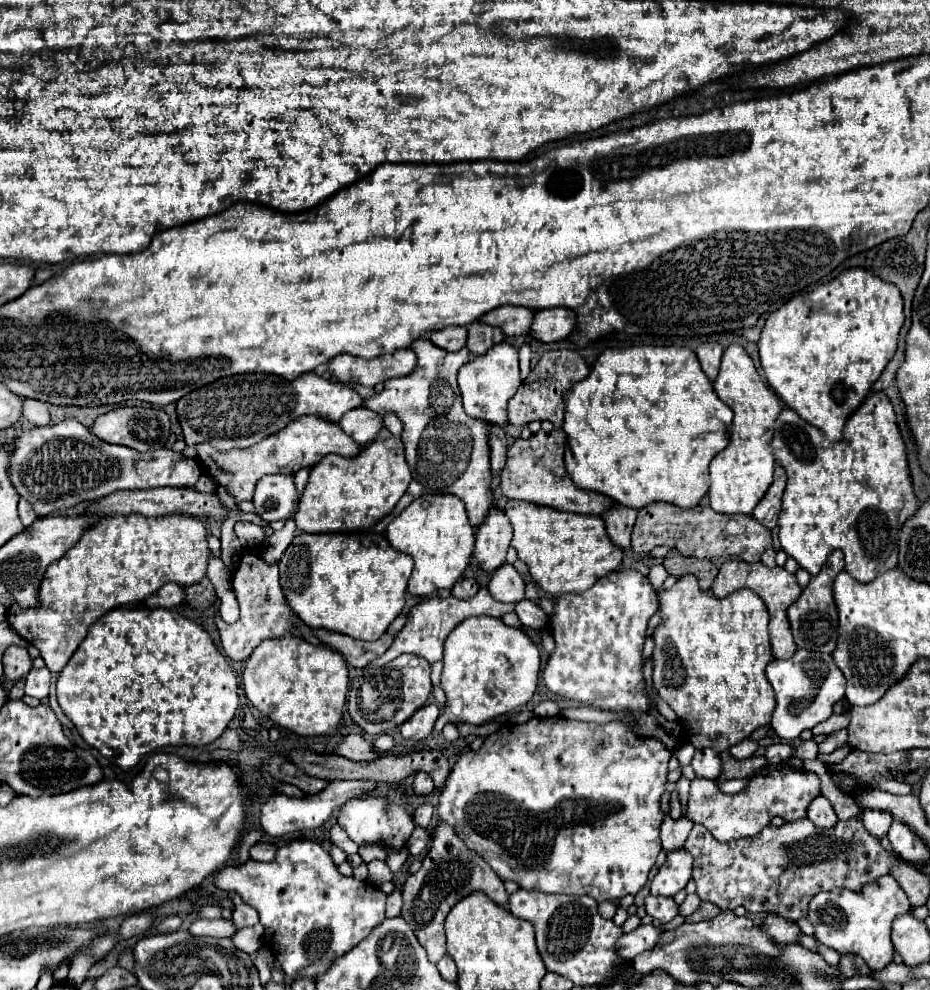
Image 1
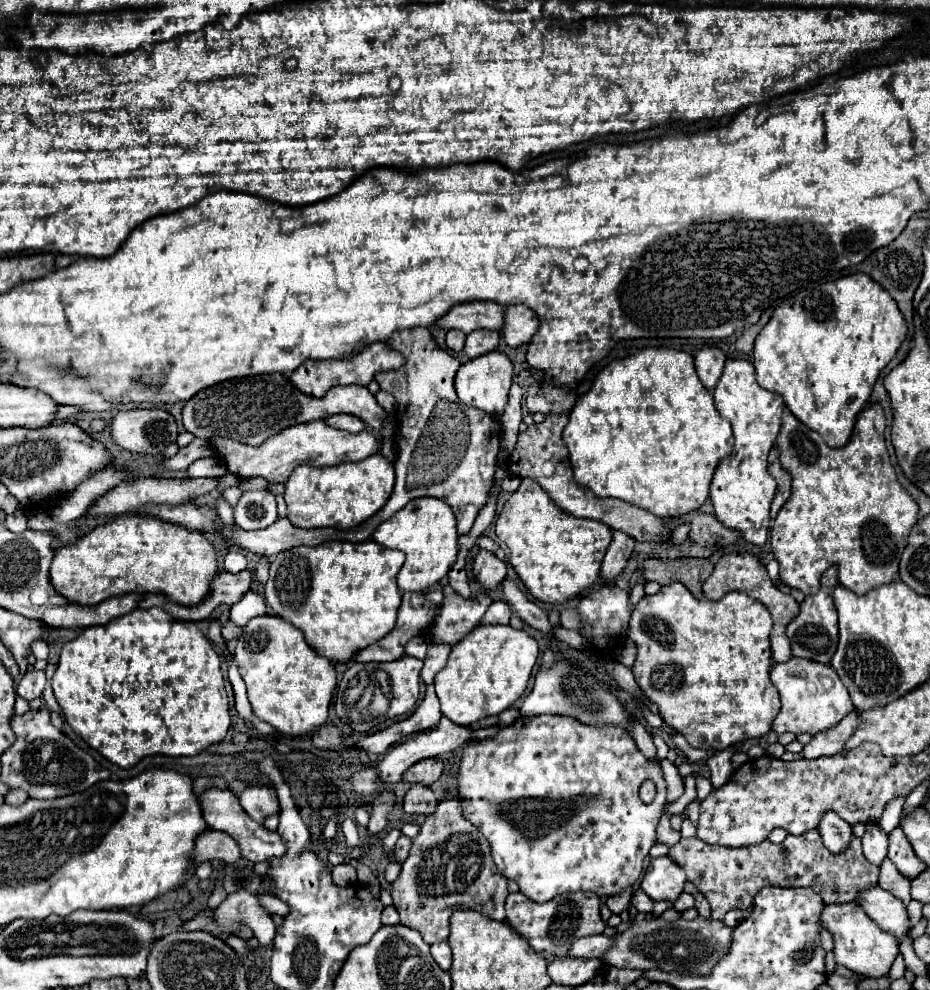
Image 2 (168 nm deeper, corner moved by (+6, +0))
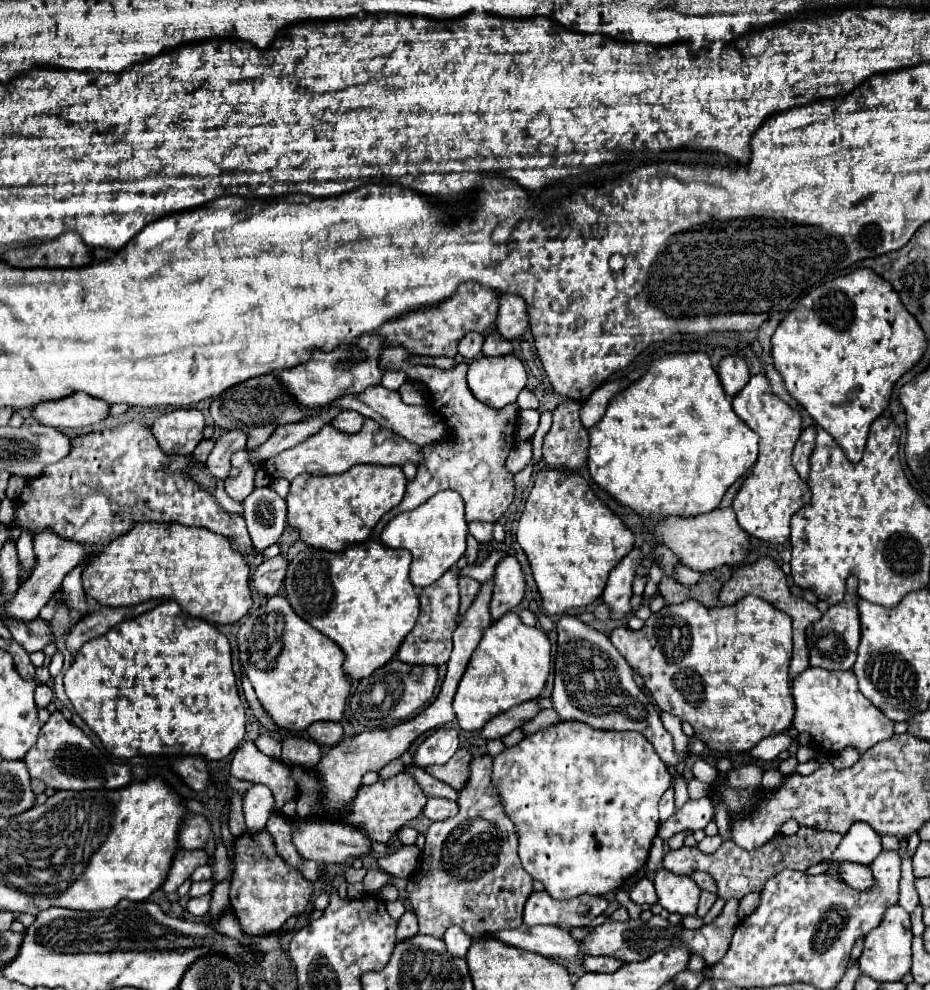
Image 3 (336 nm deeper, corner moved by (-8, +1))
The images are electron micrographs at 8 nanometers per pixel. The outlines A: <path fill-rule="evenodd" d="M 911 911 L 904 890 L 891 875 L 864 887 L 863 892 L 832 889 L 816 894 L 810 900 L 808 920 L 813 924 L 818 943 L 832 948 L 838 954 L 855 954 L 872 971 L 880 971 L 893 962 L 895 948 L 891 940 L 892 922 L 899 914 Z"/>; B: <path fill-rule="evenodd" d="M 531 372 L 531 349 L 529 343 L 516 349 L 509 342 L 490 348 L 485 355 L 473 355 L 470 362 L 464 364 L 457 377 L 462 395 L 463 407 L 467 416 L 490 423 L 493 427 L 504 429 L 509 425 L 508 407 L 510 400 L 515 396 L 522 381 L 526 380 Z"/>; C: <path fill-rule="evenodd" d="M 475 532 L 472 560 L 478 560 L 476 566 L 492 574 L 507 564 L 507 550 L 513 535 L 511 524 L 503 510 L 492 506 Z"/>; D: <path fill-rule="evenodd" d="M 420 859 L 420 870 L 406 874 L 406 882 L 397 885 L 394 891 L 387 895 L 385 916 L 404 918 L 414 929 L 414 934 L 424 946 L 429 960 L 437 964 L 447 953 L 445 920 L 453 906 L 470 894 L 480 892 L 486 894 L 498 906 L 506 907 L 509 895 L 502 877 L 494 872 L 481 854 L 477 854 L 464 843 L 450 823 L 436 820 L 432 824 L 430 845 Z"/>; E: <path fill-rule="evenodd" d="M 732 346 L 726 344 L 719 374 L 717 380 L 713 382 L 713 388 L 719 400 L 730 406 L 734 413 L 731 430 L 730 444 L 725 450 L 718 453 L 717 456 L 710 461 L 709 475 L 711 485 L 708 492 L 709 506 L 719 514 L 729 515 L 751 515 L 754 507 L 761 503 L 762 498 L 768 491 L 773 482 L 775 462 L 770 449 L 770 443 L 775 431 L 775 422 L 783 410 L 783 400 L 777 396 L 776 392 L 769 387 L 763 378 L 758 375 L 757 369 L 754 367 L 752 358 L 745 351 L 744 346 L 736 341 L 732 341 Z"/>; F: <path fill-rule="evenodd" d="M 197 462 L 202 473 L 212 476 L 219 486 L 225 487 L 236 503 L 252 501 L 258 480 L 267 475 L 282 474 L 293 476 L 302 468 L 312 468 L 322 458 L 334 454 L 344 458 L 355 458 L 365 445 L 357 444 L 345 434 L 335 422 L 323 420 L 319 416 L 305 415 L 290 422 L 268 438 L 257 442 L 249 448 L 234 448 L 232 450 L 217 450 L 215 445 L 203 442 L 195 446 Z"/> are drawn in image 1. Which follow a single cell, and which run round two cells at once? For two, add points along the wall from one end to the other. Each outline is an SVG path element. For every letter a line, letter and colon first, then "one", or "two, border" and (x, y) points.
A: one
B: two, border (519, 350), (518, 367), (521, 381)
C: one
D: two, border (399, 885), (402, 898), (401, 915)
E: one
F: one

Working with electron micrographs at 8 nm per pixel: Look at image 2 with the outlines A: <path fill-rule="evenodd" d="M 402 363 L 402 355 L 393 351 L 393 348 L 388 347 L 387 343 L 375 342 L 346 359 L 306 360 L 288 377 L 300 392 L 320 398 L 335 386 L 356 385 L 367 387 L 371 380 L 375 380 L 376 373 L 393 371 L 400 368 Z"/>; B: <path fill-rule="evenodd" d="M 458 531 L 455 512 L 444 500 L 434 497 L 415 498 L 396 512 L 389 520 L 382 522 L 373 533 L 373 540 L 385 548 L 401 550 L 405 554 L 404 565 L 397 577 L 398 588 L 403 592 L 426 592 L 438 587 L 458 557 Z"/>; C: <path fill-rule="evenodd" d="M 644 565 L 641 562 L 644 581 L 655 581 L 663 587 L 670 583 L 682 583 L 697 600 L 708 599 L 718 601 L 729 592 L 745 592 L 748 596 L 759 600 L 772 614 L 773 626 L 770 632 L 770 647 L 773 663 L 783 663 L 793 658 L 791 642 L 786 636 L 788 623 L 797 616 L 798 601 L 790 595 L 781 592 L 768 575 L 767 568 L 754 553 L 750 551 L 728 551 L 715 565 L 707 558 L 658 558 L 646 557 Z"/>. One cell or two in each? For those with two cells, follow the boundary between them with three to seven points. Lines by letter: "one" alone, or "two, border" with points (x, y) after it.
A: one
B: one
C: two, border (714, 565), (702, 585), (702, 592), (705, 598)

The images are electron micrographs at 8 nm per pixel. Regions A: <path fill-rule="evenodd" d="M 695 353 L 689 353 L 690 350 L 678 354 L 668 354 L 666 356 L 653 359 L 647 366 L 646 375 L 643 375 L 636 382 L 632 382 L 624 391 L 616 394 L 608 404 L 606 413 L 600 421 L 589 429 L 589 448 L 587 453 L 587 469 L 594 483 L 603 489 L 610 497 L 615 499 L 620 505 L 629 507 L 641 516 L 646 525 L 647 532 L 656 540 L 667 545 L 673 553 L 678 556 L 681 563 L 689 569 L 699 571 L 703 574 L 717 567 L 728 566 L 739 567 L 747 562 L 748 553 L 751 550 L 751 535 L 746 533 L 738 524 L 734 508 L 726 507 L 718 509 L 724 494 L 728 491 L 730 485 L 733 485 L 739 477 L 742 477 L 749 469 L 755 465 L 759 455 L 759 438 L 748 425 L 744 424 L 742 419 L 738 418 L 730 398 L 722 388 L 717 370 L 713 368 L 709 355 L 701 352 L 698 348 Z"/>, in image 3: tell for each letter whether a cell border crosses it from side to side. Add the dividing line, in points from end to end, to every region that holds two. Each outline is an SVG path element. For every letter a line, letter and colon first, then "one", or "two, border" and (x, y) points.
A: two, border (716, 508), (695, 516), (670, 515), (658, 522), (648, 524)

